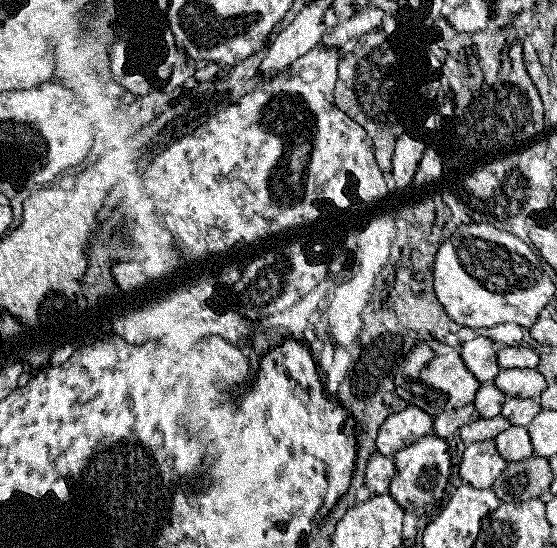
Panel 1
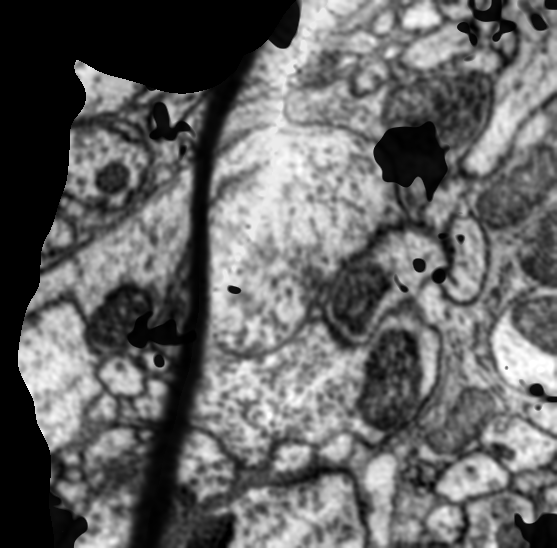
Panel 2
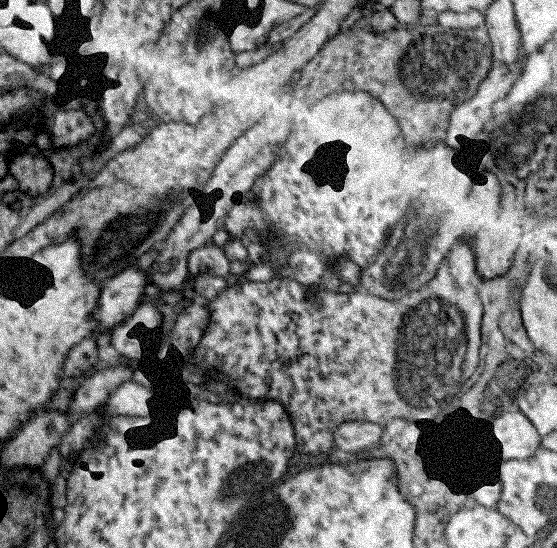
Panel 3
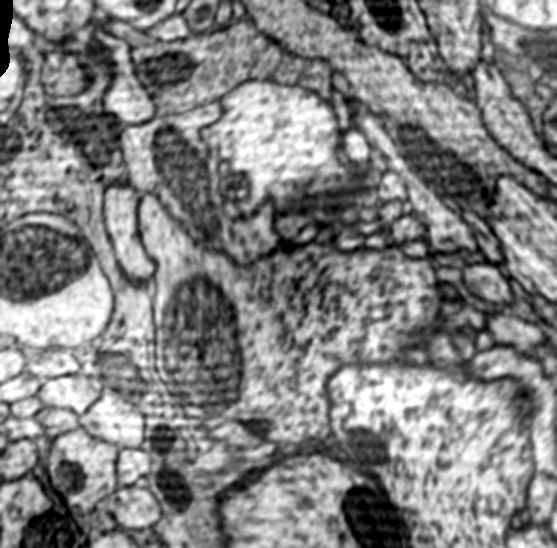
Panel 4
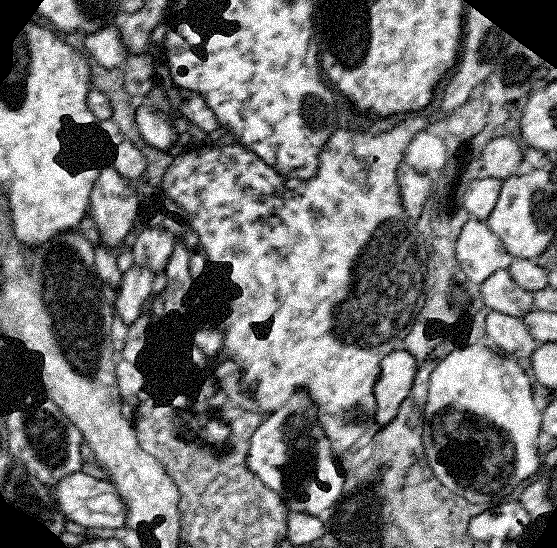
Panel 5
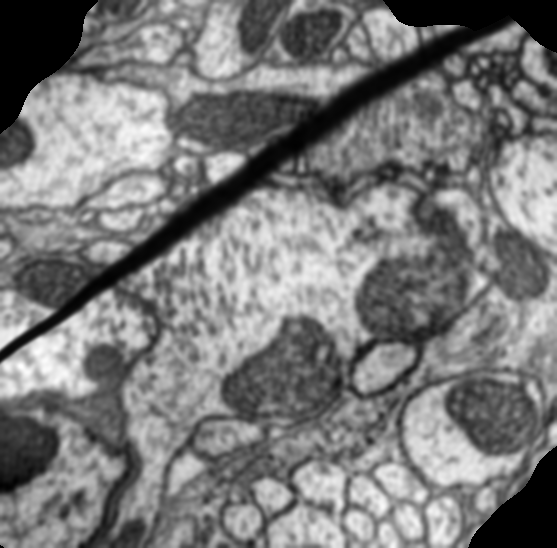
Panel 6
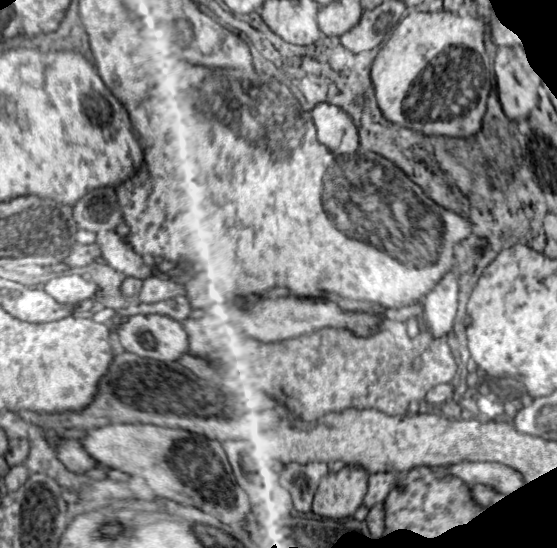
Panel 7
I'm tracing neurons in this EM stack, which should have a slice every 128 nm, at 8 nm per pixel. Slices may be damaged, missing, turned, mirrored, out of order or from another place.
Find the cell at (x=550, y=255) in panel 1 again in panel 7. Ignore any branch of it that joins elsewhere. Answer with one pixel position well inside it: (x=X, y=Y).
(x=516, y=72)

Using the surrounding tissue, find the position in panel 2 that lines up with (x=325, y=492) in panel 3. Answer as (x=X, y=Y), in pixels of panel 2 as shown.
(x=271, y=518)

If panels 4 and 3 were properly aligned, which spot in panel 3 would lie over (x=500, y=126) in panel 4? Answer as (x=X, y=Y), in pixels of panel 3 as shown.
(x=95, y=160)

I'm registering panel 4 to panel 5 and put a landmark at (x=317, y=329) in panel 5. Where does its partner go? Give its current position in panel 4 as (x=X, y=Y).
(x=228, y=274)

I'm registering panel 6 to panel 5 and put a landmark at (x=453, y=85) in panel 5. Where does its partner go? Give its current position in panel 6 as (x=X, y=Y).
(x=137, y=510)

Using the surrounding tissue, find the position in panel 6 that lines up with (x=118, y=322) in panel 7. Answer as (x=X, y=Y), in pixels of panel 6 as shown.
(x=193, y=174)

